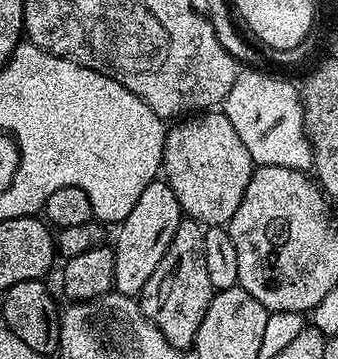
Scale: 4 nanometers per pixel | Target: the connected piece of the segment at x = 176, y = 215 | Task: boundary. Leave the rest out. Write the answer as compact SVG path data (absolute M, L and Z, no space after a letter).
M155 179L144 187L140 199L136 199L136 207L117 226L118 238L113 238L114 251L114 288L113 292L123 293L126 297L137 298L141 294L144 283L152 279L152 271L160 267L160 259L168 251L180 223L184 219L180 199L176 199L176 191L164 179Z

